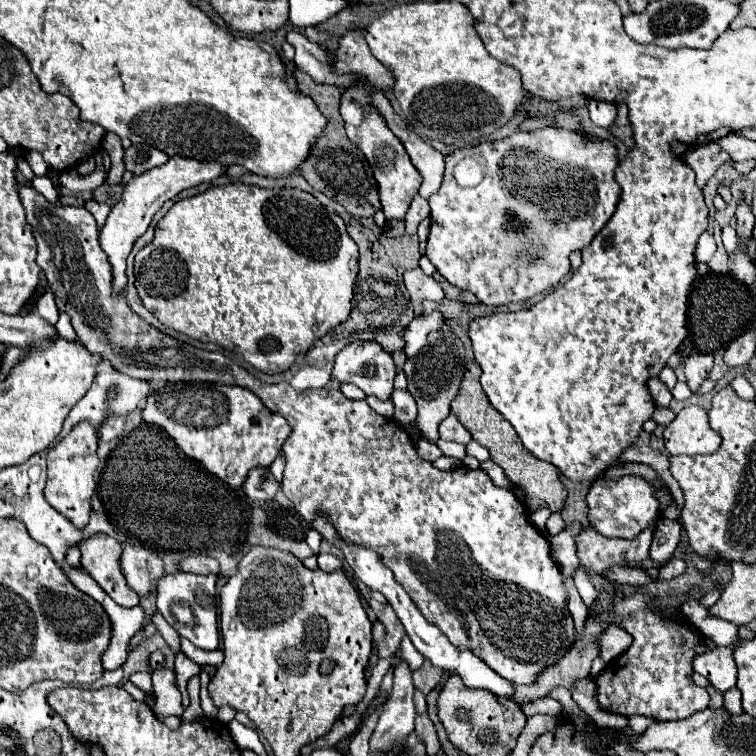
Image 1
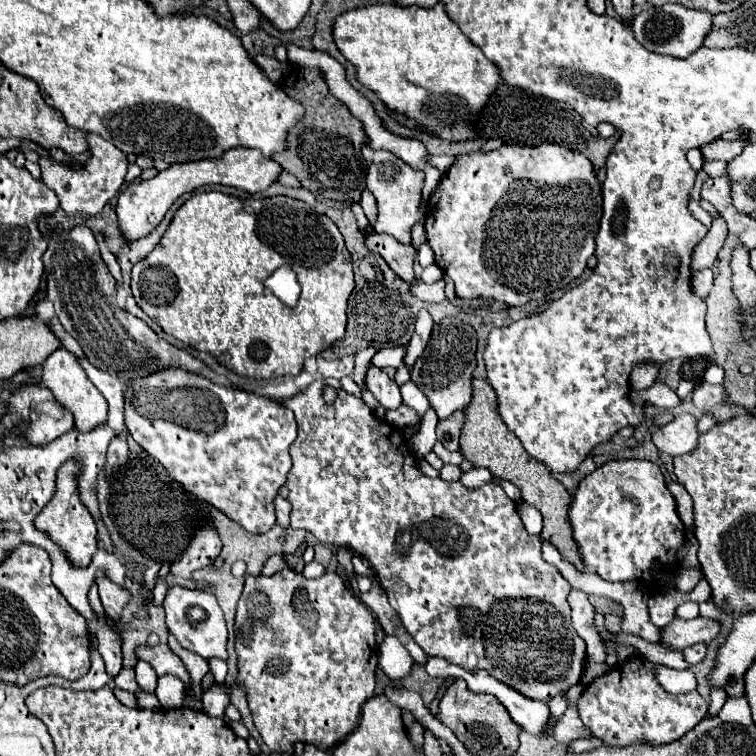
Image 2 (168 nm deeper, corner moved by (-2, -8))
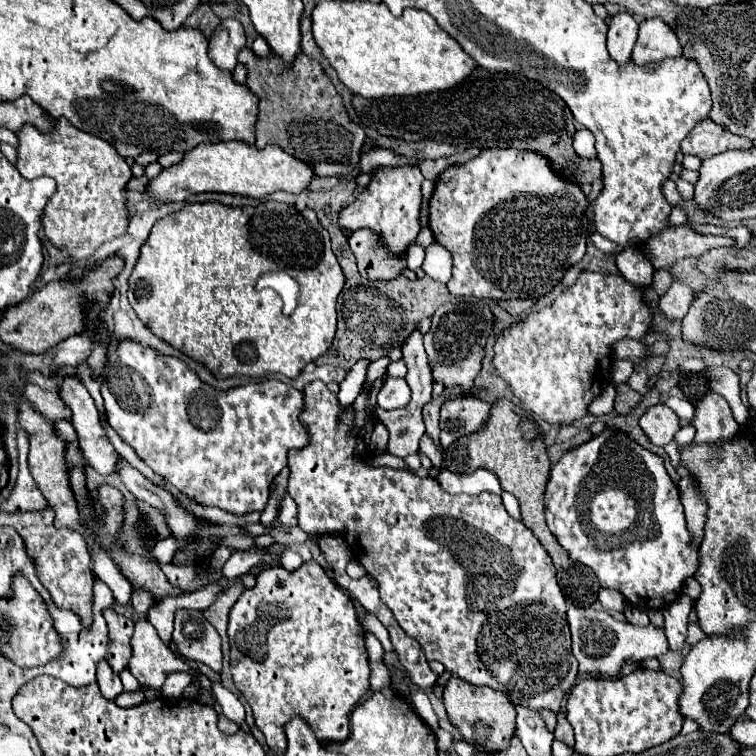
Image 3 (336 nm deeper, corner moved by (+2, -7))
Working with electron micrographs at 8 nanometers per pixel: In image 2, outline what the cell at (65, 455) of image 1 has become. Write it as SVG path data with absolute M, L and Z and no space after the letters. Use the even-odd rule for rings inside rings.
M65 464L59 470L57 492L55 492L53 500L45 506L45 510L41 510L37 514L35 528L45 532L61 548L61 552L67 556L67 560L75 568L87 568L95 550L97 550L97 528L95 528L95 520L89 514L89 510L79 502L77 486L75 486L75 474L77 474L75 464Z

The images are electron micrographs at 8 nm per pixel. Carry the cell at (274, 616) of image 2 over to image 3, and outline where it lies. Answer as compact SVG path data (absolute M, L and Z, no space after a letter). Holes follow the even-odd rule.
M315 561L303 563L297 571L287 571L281 565L265 567L261 571L261 575L257 577L257 585L253 589L245 589L241 593L241 597L237 599L237 603L233 605L233 609L229 613L227 633L229 633L229 641L231 641L231 675L233 675L235 687L241 691L245 701L251 705L253 715L255 715L255 725L261 729L261 733L267 739L267 745L275 751L275 755L281 755L287 747L287 735L283 735L283 723L289 723L295 717L309 723L309 727L315 731L319 741L343 741L343 739L347 739L347 735L349 735L349 717L351 717L349 713L363 699L363 695L369 693L369 673L371 673L371 669L369 669L369 655L367 655L367 649L365 649L363 627L359 623L355 605L353 605L351 597L327 577L323 567L319 567Z

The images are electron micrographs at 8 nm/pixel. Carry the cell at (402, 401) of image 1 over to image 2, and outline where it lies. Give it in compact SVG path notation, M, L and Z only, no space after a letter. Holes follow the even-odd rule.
M409 380L409 382L401 384L399 388L401 388L401 394L403 394L403 404L407 404L409 408L413 408L417 414L423 416L427 412L427 408L429 408L429 400L419 390L419 386L413 380Z

